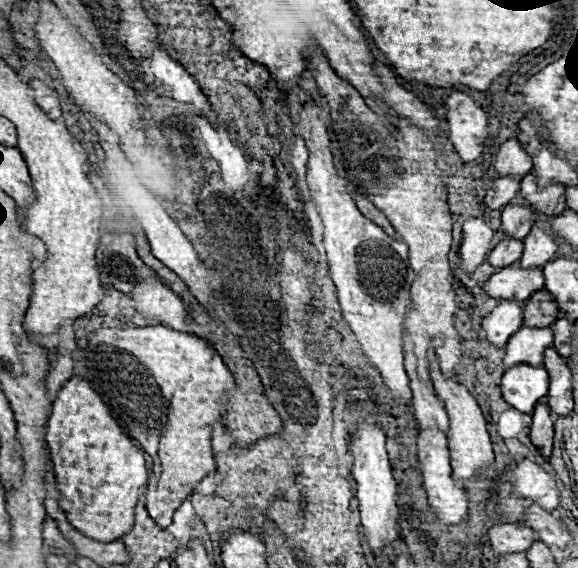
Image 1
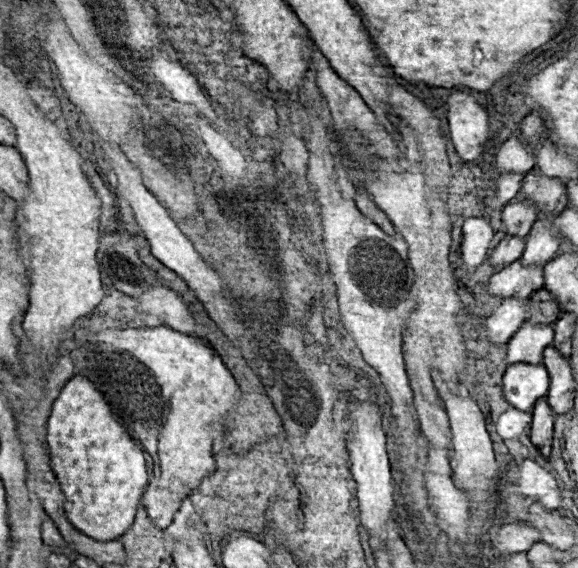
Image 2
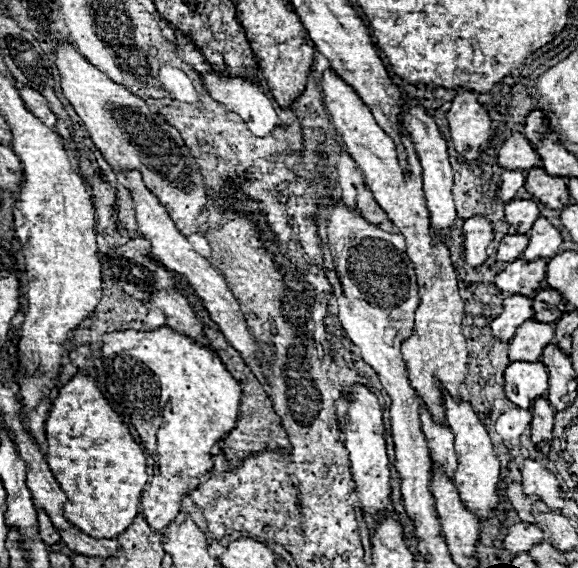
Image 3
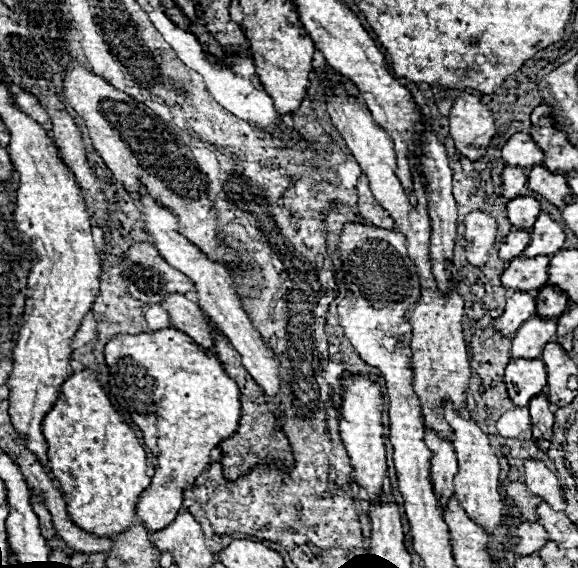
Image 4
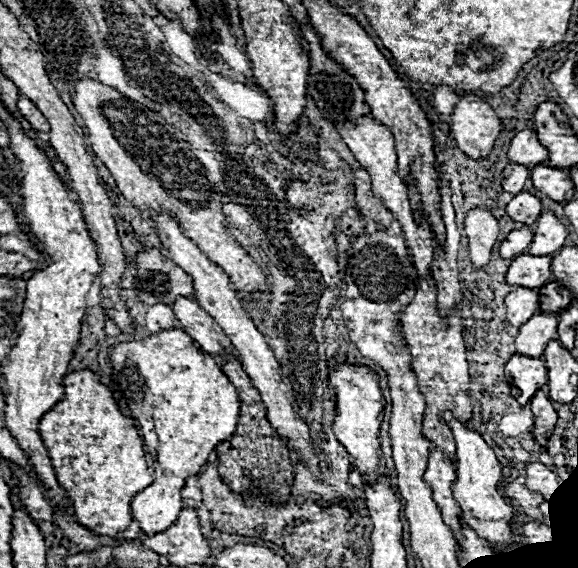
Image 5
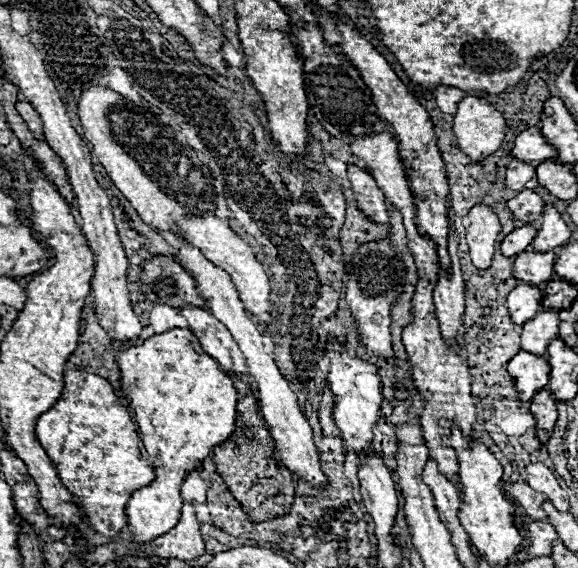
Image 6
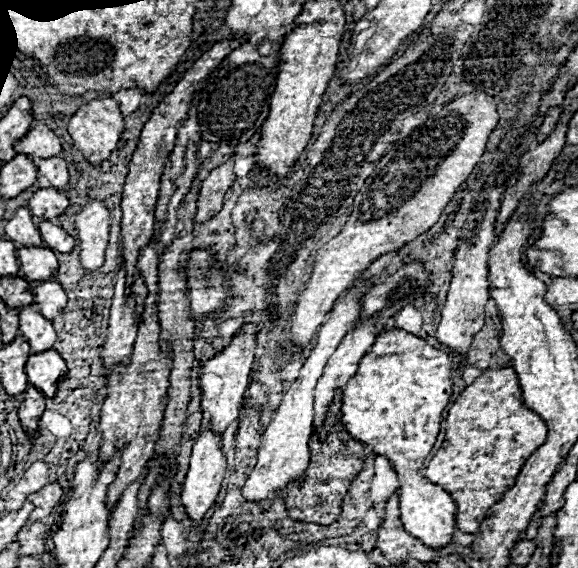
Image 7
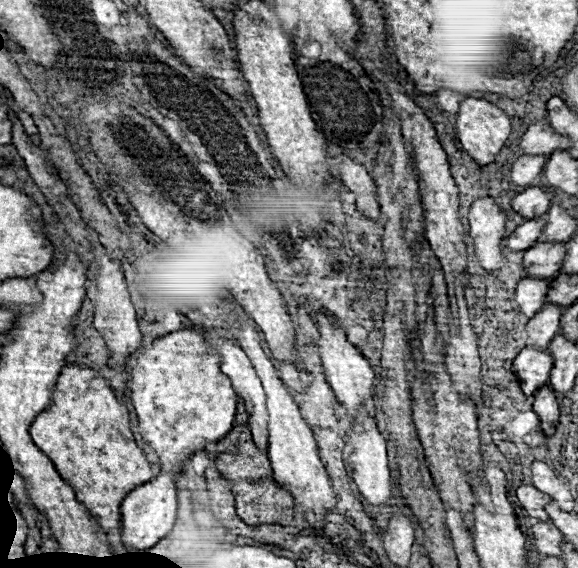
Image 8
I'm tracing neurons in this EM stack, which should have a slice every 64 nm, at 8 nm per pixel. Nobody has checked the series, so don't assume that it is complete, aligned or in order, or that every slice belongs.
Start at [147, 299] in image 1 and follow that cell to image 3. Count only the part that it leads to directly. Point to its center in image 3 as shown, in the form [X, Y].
[181, 316]

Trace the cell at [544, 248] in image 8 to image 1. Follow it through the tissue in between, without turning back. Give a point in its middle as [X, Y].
[512, 284]

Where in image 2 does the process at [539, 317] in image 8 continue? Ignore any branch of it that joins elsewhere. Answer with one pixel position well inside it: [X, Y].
[527, 346]

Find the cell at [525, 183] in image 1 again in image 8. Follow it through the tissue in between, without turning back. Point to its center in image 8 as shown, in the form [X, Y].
[561, 171]

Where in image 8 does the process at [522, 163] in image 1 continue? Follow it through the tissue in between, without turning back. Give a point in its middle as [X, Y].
[540, 139]

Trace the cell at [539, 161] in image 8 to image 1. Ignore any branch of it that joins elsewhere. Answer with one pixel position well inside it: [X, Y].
[504, 189]

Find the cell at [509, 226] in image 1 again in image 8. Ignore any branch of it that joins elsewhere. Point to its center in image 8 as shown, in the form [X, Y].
[534, 203]

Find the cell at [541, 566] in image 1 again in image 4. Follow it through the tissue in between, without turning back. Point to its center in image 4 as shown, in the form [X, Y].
[555, 559]

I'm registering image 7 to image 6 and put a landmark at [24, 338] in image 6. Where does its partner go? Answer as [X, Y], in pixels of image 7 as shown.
[553, 338]

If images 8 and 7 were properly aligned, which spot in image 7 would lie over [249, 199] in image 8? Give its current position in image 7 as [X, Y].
[328, 199]

